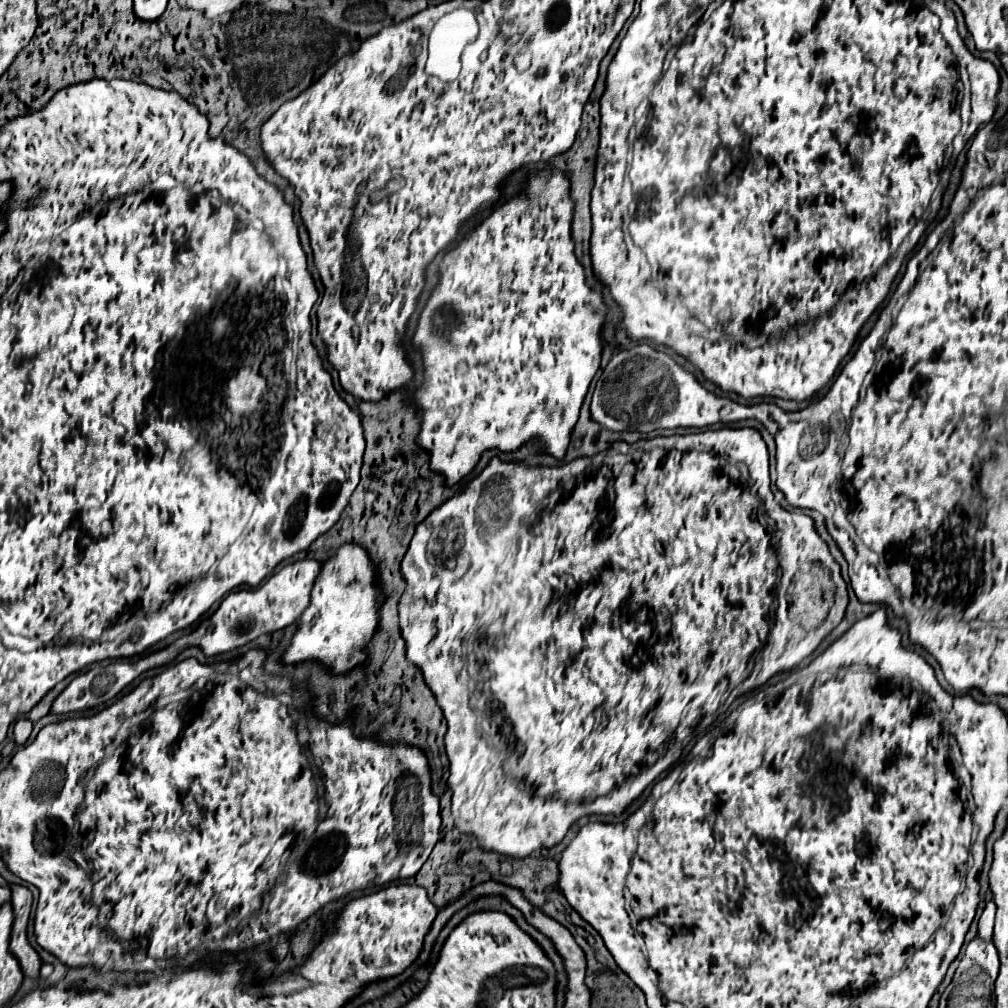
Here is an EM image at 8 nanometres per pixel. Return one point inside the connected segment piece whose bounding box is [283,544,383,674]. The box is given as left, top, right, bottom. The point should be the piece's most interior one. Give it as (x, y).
(341, 617)

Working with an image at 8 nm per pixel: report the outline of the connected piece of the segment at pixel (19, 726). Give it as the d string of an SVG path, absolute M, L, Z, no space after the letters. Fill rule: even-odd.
M21 718L15 722L15 740L17 744L25 744L31 736L31 730L33 730L33 722L29 718Z

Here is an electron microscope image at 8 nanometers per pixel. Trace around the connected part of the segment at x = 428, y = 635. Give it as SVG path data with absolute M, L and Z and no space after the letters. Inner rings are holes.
M725 426L721 428L721 430L707 430L707 432L701 432L701 434L687 434L687 436L670 437L657 436L657 438L639 440L639 442L635 442L635 444L615 442L615 444L611 444L611 448L605 450L605 452L597 452L597 454L593 454L593 456L575 458L575 460L571 460L571 462L567 462L567 464L563 464L563 466L555 467L527 466L527 464L523 464L523 462L501 462L499 458L491 458L489 464L481 470L481 474L467 482L467 486L463 488L463 492L453 494L447 502L443 502L439 508L435 508L435 510L427 516L427 520L423 520L423 522L417 526L417 530L415 530L415 534L413 534L413 540L411 540L411 544L409 544L409 548L407 548L407 554L405 554L403 562L401 562L401 574L403 574L403 580L405 580L405 590L403 590L403 594L401 594L401 598L399 598L399 604L397 604L397 608L399 608L401 636L403 636L405 644L407 644L407 662L413 664L413 666L417 666L417 668L423 672L425 684L427 684L427 686L431 688L431 692L435 694L437 706L441 708L441 712L443 712L443 716L445 716L445 720L447 720L445 746L447 746L449 770L451 770L451 776L449 776L447 782L449 782L449 788L453 790L451 810L453 810L453 818L455 818L455 828L457 828L459 832L463 832L463 834L475 836L475 838L479 840L479 844L481 844L483 850L497 852L497 854L511 856L511 858L525 858L525 856L529 856L531 852L535 852L535 850L539 850L539 848L551 848L551 846L559 844L559 842L565 838L567 830L573 826L573 822L577 822L581 816L587 816L587 814L615 814L615 816L619 816L619 814L623 814L623 812L645 792L645 788L647 788L661 772L667 770L667 768L663 766L663 760L665 760L665 756L669 754L669 744L671 744L671 740L675 738L675 732L677 732L679 724L683 722L685 716L697 714L697 712L699 712L699 708L709 700L711 692L715 690L715 686L717 686L723 678L727 680L727 678L731 678L737 670L745 670L745 668L749 666L749 660L751 660L753 652L755 652L755 650L761 650L763 644L767 642L765 648L763 648L763 652L761 652L761 658L755 662L751 674L749 674L743 682L739 682L739 696L743 696L743 694L747 694L747 692L751 692L751 690L763 686L763 684L765 684L769 678L773 678L775 674L791 672L791 670L789 670L789 660L795 660L795 662L801 664L805 658L809 658L809 656L817 650L819 642L823 642L825 636L843 620L845 610L847 610L847 604L849 604L849 596L847 596L847 586L845 586L845 582L843 582L841 578L833 578L833 580L835 580L835 586L837 586L837 590L835 590L835 604L833 604L833 600L821 600L823 604L819 604L819 606L827 606L827 612L831 610L829 616L827 616L827 612L825 612L825 614L803 614L803 612L795 612L795 610L799 610L799 608L795 608L795 600L799 602L799 596L801 596L803 588L805 588L805 594L807 594L807 590L817 590L819 582L823 584L821 588L831 588L831 584L829 584L831 572L827 572L827 568L831 568L831 554L829 554L829 548L827 548L827 544L821 540L821 536L819 536L817 532L815 532L815 534L811 532L811 534L807 534L807 536L801 536L801 538L803 538L803 544L799 544L799 542L793 542L793 544L791 544L791 542L789 542L789 546L793 546L793 548L785 548L785 556L781 556L781 560L777 562L777 548L775 548L775 540L773 540L773 530L771 530L771 526L769 526L769 522L767 522L767 514L757 506L757 498L755 498L755 502L753 502L753 498L751 498L751 494L747 492L747 488L741 488L741 472L737 470L737 466L733 466L733 464L739 463L745 464L745 466L749 468L749 478L751 478L751 482L755 482L755 486L759 488L759 496L765 498L765 494L770 491L771 483L769 474L769 452L767 444L765 444L760 433L748 427L731 428ZM725 456L731 460L731 464L727 462ZM495 540L505 540L505 542L501 542L501 544L505 544L505 552L503 552L505 558L503 558L501 562L493 562L493 560L491 560L491 556L495 556L495 548L493 548ZM779 564L783 566L783 576L781 576L781 586L779 586L777 622L773 624L773 608L771 608L773 600L771 600L771 590L775 588L775 582L777 582ZM485 584L487 584L487 588L491 588L491 590L487 592L487 610L483 610L483 606L485 606L485 590L487 590ZM469 630L470 641L474 639L475 642L473 642L473 644L471 644L471 642L469 642L469 644L463 644Z

